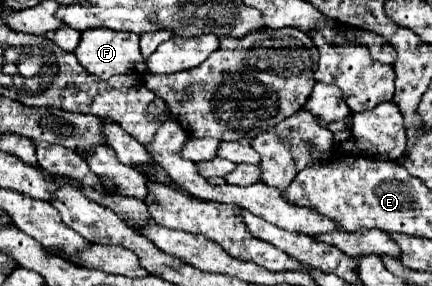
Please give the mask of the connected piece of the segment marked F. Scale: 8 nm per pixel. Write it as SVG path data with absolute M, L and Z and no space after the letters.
M89 28L81 34L81 42L75 48L75 56L79 64L95 74L99 80L107 80L115 74L137 74L143 76L147 72L145 60L139 50L139 36L129 34L129 32L115 32L109 28Z

